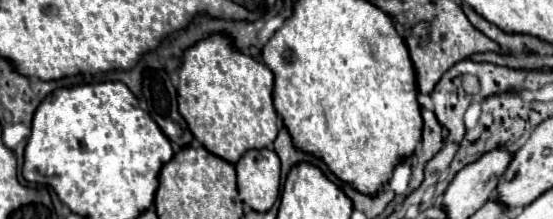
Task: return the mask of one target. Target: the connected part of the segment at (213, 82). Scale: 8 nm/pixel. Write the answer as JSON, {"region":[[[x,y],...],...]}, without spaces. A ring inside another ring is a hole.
{"region":[[[213,35],[185,51],[179,71],[179,113],[201,145],[231,165],[249,149],[273,147],[279,117],[271,91],[273,73],[257,59],[235,51],[225,35]]]}

